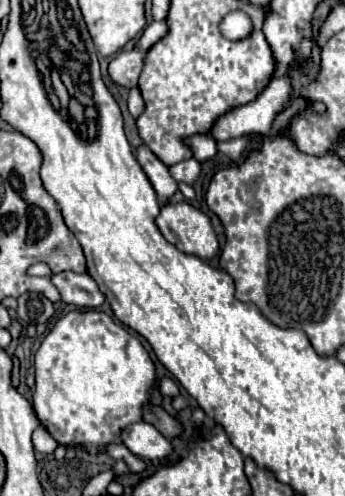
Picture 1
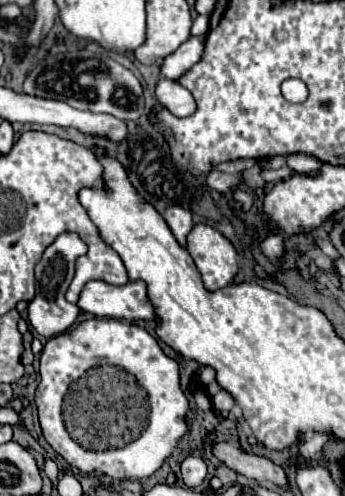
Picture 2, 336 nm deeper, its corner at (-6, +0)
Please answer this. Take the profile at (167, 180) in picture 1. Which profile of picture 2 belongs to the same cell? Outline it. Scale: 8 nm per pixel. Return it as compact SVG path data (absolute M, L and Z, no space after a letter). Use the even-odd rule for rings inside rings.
M168 207L164 213L164 221L168 223L168 227L172 229L176 241L186 247L186 235L190 233L190 229L194 227L192 223L192 215L190 211L182 209L182 207Z

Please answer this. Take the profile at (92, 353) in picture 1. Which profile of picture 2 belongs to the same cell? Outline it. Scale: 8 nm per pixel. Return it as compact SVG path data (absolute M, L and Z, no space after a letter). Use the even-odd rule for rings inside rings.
M100 317L82 321L76 329L48 339L40 357L40 382L36 389L36 407L42 435L56 453L60 453L72 467L76 467L82 473L100 471L116 479L128 479L128 477L146 479L154 475L172 457L172 451L176 449L178 441L188 431L186 415L190 409L188 397L180 387L178 363L160 349L158 341L136 323L124 323L124 321L100 319ZM106 361L108 365L124 367L148 391L150 425L136 441L132 441L124 449L86 451L76 441L72 441L72 437L64 427L62 397L72 381L82 377L88 369L102 365Z

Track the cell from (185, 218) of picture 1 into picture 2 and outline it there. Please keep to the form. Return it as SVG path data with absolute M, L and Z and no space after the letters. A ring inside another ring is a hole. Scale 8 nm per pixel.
M194 225L188 235L188 253L192 255L208 291L228 287L238 273L234 245L214 227Z

